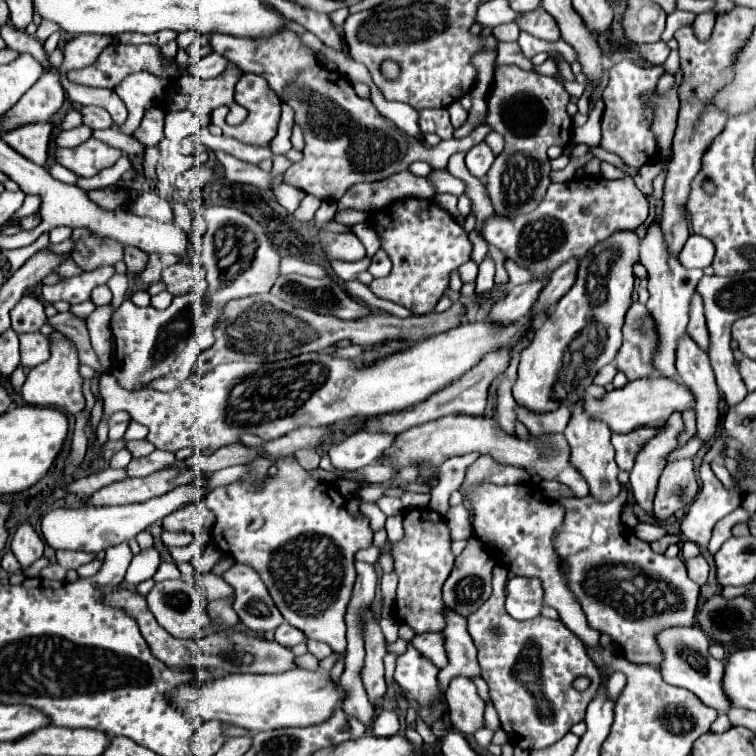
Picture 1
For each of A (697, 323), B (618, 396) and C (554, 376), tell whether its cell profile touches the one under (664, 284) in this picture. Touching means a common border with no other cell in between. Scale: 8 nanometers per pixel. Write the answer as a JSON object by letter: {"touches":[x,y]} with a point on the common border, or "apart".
{"A":{"touches":[687,312]},"B":{"touches":[664,376]},"C":{"touches":[639,250]}}

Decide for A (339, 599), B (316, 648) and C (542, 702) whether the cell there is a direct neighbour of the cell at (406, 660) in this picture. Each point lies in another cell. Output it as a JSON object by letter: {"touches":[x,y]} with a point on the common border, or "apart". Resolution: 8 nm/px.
{"A":"apart","B":"apart","C":"apart"}

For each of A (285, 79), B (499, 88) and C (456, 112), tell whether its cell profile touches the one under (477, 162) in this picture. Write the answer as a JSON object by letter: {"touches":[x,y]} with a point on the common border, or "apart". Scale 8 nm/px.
{"A":{"touches":[474,145]},"B":{"touches":[490,166]},"C":"apart"}

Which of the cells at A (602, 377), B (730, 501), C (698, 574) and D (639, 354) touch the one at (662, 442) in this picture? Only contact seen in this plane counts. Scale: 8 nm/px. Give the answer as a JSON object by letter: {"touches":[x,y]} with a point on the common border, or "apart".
{"A":"apart","B":"apart","C":"apart","D":"apart"}

